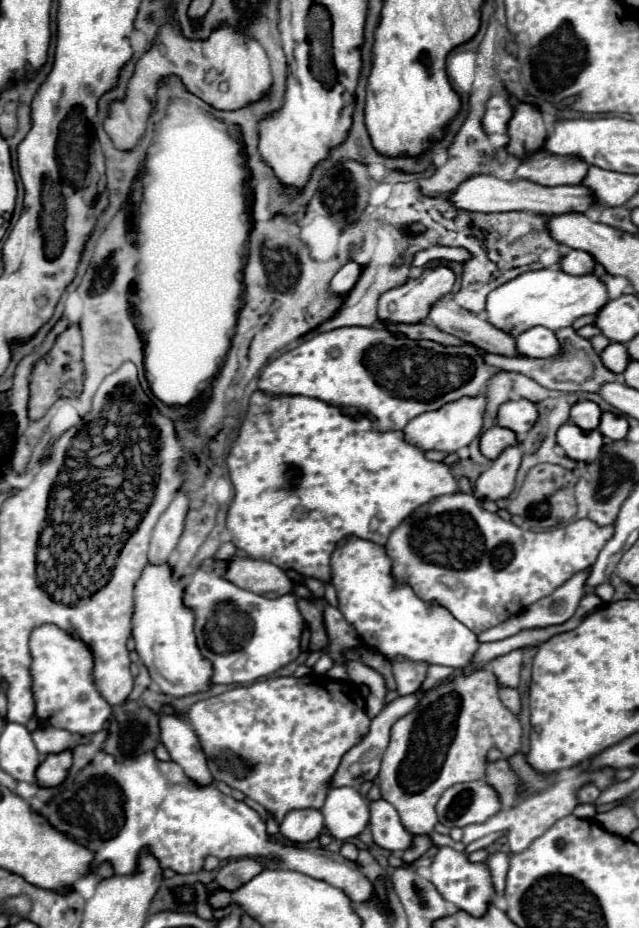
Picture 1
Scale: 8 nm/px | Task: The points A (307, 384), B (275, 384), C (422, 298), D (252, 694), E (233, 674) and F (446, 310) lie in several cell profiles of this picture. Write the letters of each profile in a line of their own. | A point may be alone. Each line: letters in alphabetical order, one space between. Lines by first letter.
A B
C
D
E
F

